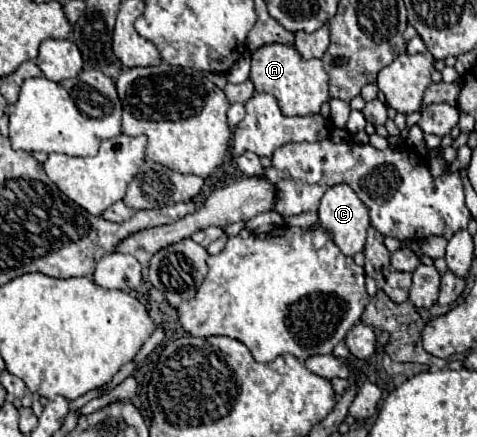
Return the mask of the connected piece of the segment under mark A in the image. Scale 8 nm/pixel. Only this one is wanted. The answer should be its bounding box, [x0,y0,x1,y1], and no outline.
[250,43,330,117]

